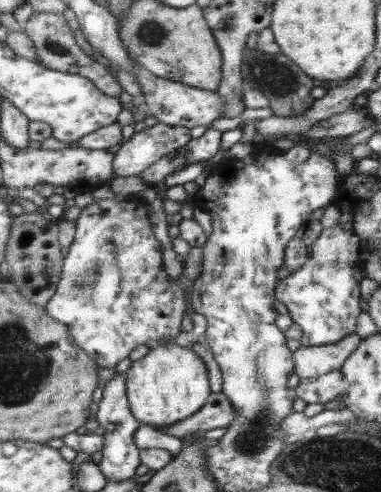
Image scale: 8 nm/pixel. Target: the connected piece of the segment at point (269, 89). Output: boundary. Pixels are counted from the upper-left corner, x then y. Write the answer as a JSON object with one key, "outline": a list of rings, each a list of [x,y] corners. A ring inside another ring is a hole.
{"outline":[[[249,50],[244,51],[245,59],[242,71],[243,87],[246,91],[258,90],[262,92],[269,101],[269,107],[277,116],[297,117],[310,109],[315,99],[312,99],[310,92],[318,83],[303,73],[286,55],[276,53],[262,53],[262,51]],[[248,57],[248,59],[246,59]]]}

